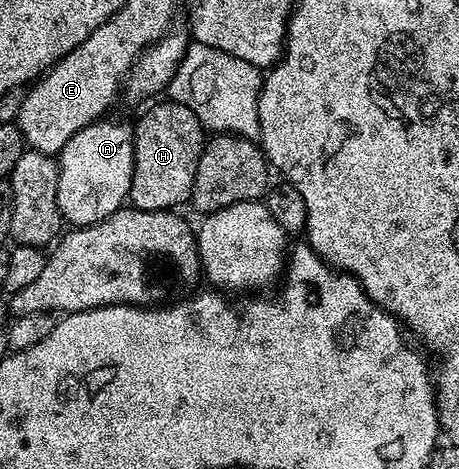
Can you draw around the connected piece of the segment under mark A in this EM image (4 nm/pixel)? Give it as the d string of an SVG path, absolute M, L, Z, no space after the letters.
M101 119L93 125L82 127L66 147L62 147L58 154L58 211L69 226L83 227L97 225L102 219L117 213L125 208L132 191L132 172L134 171L134 139L136 138L133 126L124 121L108 121Z

